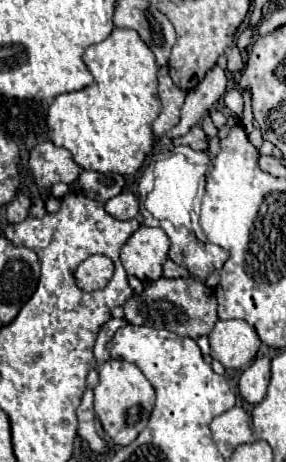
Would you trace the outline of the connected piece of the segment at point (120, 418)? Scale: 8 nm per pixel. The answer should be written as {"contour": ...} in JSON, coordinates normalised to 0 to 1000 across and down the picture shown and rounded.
{"contour":[[[374,779],[346,797],[346,835],[332,848],[332,896],[346,900],[367,935],[416,965],[458,961],[486,935],[514,922],[528,887],[542,879],[542,844],[500,805],[437,779]]]}

